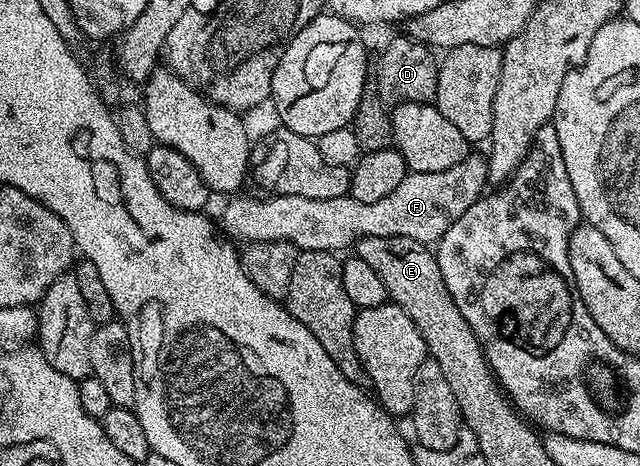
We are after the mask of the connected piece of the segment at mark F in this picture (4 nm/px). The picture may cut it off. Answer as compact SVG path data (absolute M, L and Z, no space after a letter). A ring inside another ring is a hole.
M469 154L464 157L462 162L458 162L458 166L450 166L450 170L438 170L438 174L422 174L421 172L409 172L402 182L398 182L397 188L390 194L386 194L386 198L378 198L378 202L370 202L363 204L352 197L351 194L342 198L330 198L329 200L319 200L318 198L298 198L297 196L270 196L267 198L256 198L260 200L236 200L240 198L232 198L228 205L224 208L224 228L233 236L231 239L244 240L243 242L255 242L257 240L288 240L300 252L331 252L333 254L343 253L343 248L351 249L357 240L364 236L401 236L402 238L414 238L418 242L431 245L433 242L439 241L442 234L446 234L446 230L450 230L450 226L454 222L458 222L458 218L462 218L462 214L466 214L466 210L470 210L470 206L474 206L474 202L485 195L486 185L488 184L488 162L483 155L475 156Z

